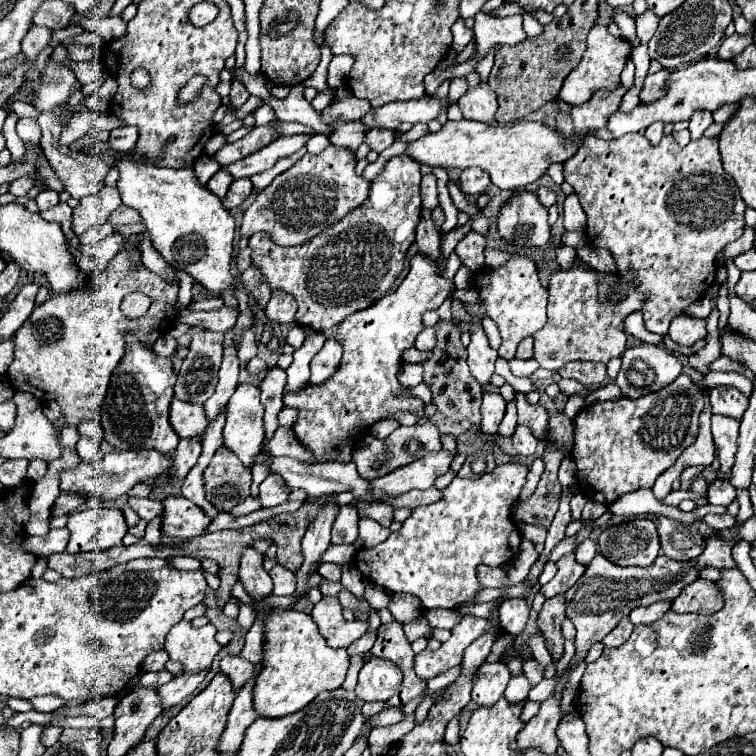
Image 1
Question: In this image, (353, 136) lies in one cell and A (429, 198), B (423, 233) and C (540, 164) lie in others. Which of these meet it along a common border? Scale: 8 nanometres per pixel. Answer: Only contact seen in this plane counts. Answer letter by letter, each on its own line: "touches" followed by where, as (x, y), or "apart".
A: apart
B: apart
C: apart

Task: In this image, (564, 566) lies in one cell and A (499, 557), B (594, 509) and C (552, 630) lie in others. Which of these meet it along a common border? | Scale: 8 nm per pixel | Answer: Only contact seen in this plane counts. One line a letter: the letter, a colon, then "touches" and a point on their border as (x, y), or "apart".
A: apart
B: apart
C: touches (555, 595)

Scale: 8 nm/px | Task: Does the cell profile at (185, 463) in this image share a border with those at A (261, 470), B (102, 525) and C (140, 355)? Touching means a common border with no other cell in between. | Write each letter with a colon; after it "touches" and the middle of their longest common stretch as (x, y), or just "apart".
A: apart
B: apart
C: touches (176, 446)

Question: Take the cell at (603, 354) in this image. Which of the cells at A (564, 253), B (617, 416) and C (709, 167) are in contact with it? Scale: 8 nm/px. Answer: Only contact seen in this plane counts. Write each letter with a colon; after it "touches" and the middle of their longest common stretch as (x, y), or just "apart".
A: touches (565, 267)
B: apart
C: touches (635, 285)

